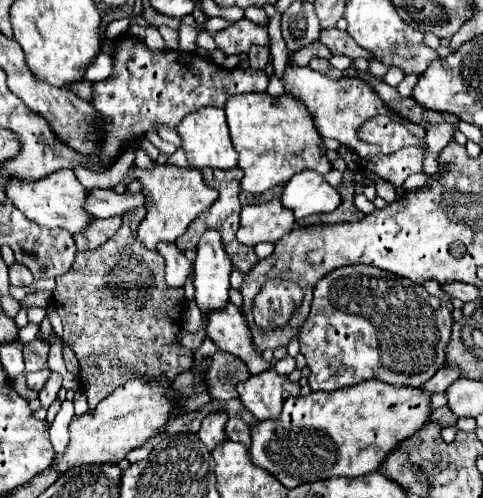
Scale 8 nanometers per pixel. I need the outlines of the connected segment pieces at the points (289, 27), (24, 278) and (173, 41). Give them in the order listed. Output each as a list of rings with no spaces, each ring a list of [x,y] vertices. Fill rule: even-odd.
[[[294,1],[282,15],[282,37],[288,53],[300,51],[320,35],[320,23],[314,15],[314,5],[308,1]]]
[[[14,263],[8,273],[10,273],[10,285],[14,285],[14,287],[30,287],[34,283],[34,277],[28,271],[28,267],[24,267],[20,263]]]
[[[162,25],[162,27],[158,27],[158,31],[166,41],[166,49],[178,49],[178,33],[174,29]]]

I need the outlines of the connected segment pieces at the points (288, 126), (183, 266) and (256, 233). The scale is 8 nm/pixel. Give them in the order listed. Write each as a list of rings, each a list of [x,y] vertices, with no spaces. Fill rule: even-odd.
[[[268,93],[234,95],[224,105],[224,111],[234,149],[240,155],[238,167],[244,171],[242,189],[246,193],[260,195],[276,185],[288,183],[292,175],[304,169],[314,169],[320,175],[332,171],[322,137],[318,135],[308,109],[298,99],[288,95],[272,97]]]
[[[160,243],[158,245],[160,255],[166,259],[166,283],[168,287],[184,287],[186,279],[190,277],[192,271],[192,263],[184,257],[184,253],[170,243]]]
[[[280,199],[262,205],[244,205],[240,213],[238,241],[244,245],[258,245],[260,241],[276,243],[294,229],[296,217]]]

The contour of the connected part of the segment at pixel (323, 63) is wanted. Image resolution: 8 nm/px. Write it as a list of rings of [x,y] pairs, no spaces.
[[[316,57],[316,59],[312,59],[310,67],[312,67],[314,71],[318,71],[318,73],[324,73],[324,75],[332,77],[332,79],[340,79],[340,77],[342,77],[342,71],[334,69],[328,59],[318,59],[318,57]]]

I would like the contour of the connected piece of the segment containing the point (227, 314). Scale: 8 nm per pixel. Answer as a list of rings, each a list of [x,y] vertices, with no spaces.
[[[232,303],[206,317],[206,335],[216,343],[218,349],[238,355],[248,365],[250,375],[264,373],[272,367],[268,361],[264,361],[262,353],[256,351],[244,315]]]

